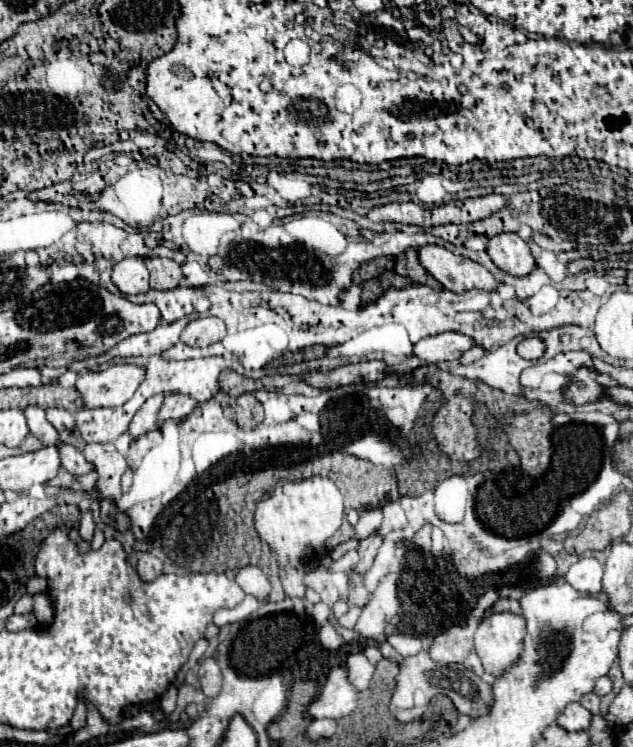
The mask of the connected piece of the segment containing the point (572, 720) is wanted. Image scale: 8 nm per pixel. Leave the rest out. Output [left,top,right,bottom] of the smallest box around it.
[557,703,593,731]

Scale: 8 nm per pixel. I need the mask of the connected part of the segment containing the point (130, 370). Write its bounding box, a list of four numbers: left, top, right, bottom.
[75,365,145,409]

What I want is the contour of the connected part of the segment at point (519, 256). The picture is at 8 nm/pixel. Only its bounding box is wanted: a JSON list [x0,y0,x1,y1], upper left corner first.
[487,233,535,277]

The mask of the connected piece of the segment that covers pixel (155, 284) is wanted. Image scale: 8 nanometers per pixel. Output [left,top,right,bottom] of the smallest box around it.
[147,257,183,291]

